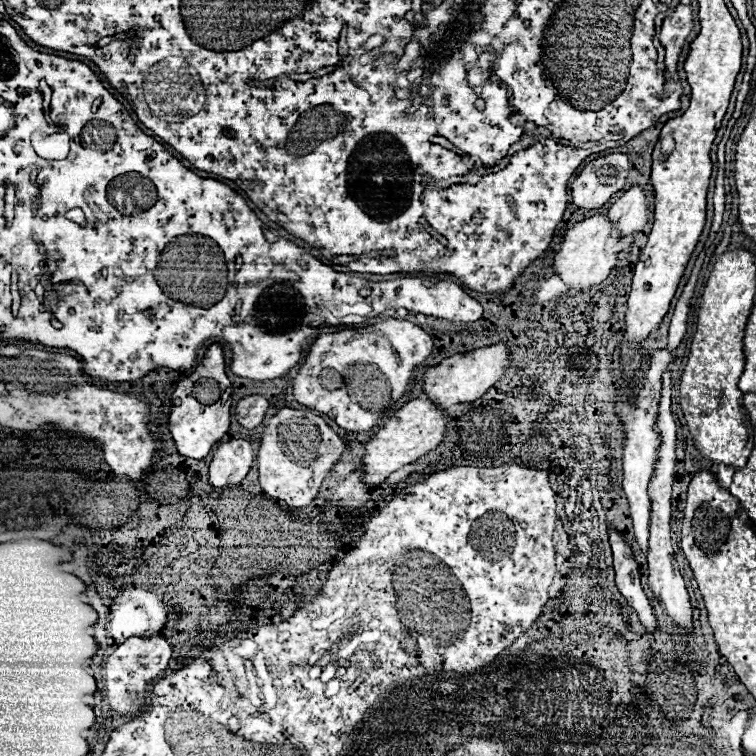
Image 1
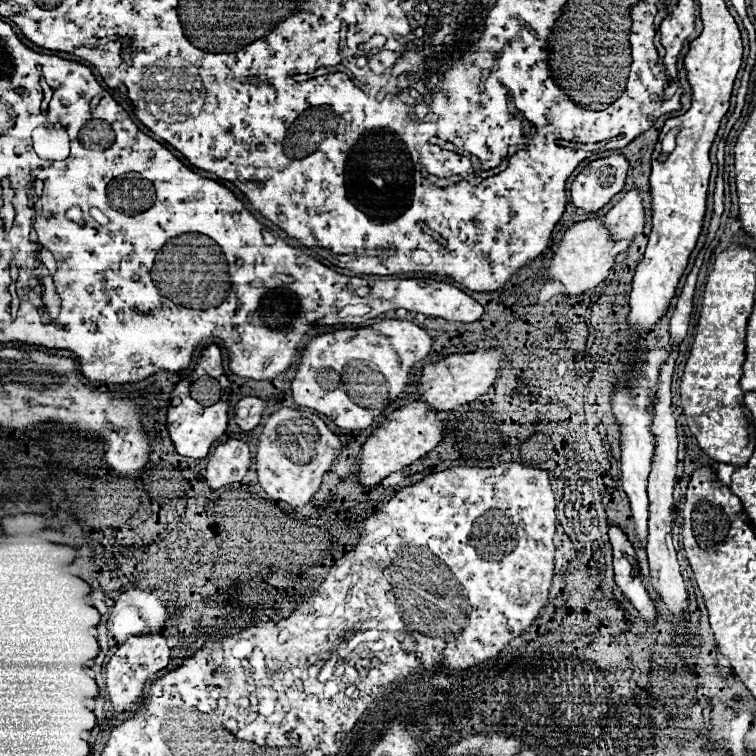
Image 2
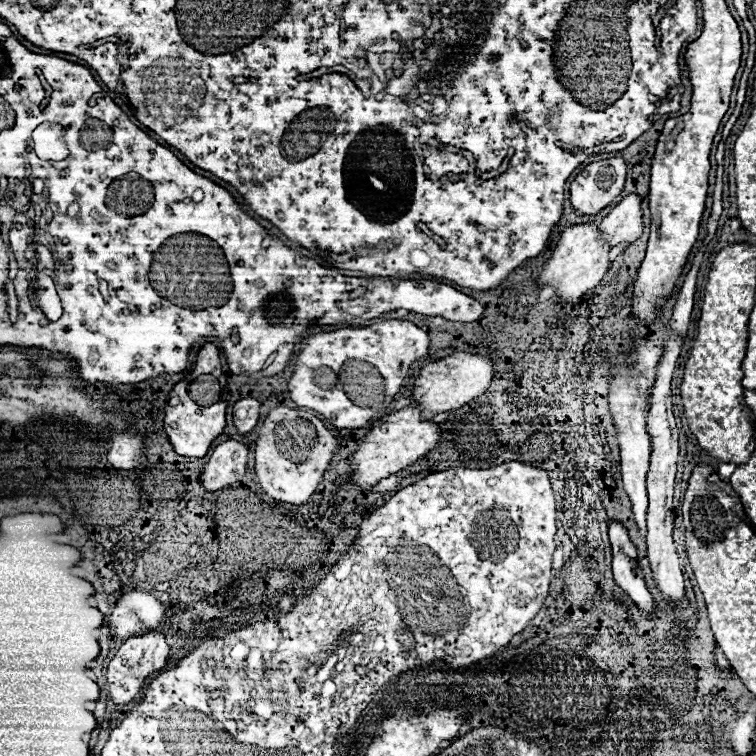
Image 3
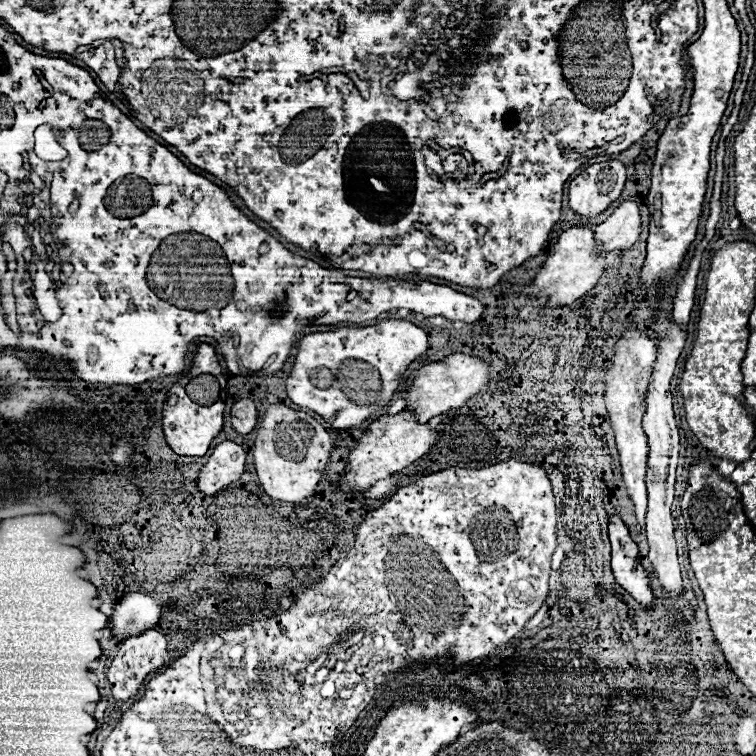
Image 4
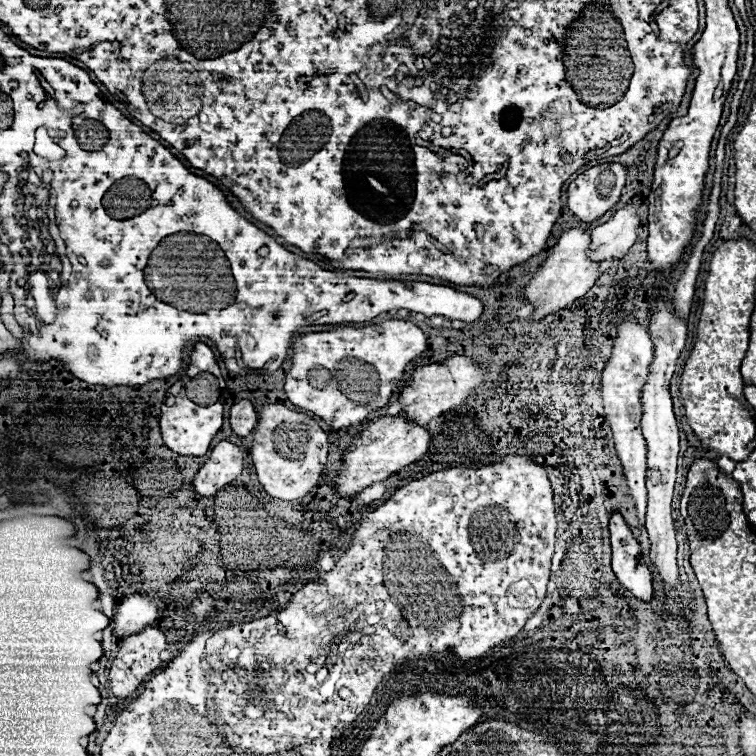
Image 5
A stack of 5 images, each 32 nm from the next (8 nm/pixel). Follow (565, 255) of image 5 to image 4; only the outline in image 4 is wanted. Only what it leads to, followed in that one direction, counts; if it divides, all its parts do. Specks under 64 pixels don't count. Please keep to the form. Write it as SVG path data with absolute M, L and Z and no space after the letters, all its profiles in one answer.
M574 226L560 234L556 246L552 248L548 260L540 268L538 276L530 286L532 296L540 296L548 292L548 306L568 306L574 300L582 298L588 290L592 290L606 270L606 254L600 254L600 244L594 240L594 226Z

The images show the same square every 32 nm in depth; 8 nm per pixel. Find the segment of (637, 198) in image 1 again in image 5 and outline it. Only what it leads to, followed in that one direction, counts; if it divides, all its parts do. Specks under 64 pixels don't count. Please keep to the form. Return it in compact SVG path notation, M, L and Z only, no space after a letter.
M630 202L624 204L608 222L592 230L592 252L588 252L588 256L596 262L608 258L622 258L636 242L638 226L640 218L636 214L636 206Z

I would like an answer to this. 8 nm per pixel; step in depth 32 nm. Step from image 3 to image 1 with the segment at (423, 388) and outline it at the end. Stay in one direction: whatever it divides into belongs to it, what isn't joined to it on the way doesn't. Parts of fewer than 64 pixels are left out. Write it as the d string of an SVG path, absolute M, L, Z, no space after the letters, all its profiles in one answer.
M492 344L492 346L476 348L468 354L450 356L442 360L438 366L426 368L424 394L426 398L434 400L442 408L450 408L452 404L460 404L460 402L472 402L480 398L488 388L492 388L498 382L500 374L506 372L510 354L512 352L508 350L508 344Z

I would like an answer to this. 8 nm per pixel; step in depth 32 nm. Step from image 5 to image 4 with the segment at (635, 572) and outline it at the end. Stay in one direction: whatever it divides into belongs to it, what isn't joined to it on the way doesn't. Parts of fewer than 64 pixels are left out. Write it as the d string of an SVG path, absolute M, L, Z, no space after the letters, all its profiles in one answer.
M620 518L610 520L610 542L612 542L612 572L616 582L630 592L630 596L644 608L652 606L652 590L648 586L646 570L638 558L638 546L630 538L628 528Z

